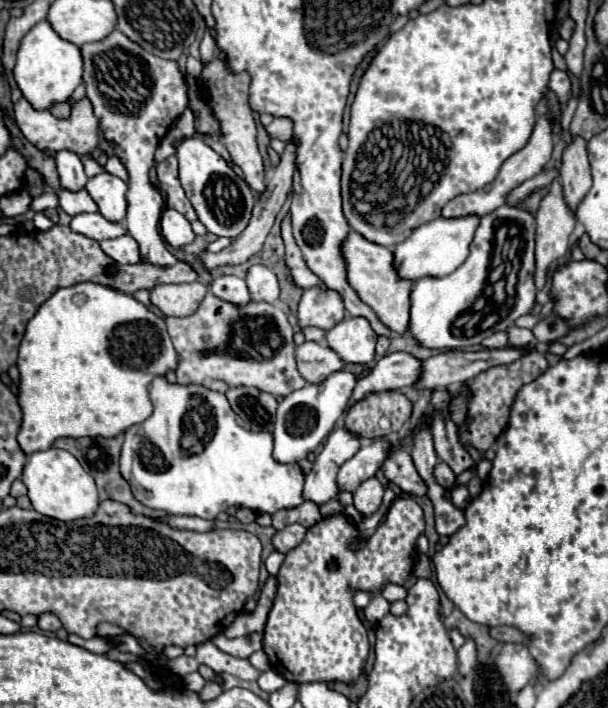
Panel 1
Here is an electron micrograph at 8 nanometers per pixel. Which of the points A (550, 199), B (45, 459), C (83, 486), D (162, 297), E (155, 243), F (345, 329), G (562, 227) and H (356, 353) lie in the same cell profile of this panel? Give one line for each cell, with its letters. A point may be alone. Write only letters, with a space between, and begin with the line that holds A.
A G
B C
D
E
F H

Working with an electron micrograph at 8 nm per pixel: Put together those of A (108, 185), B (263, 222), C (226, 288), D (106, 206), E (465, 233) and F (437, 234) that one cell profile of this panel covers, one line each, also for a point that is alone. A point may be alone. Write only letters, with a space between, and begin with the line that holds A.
A D
B
C
E F

